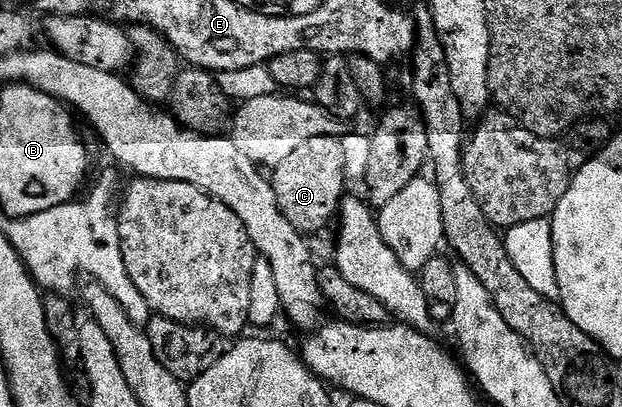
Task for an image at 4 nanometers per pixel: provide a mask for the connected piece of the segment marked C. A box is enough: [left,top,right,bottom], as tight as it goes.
[270,135,349,234]

